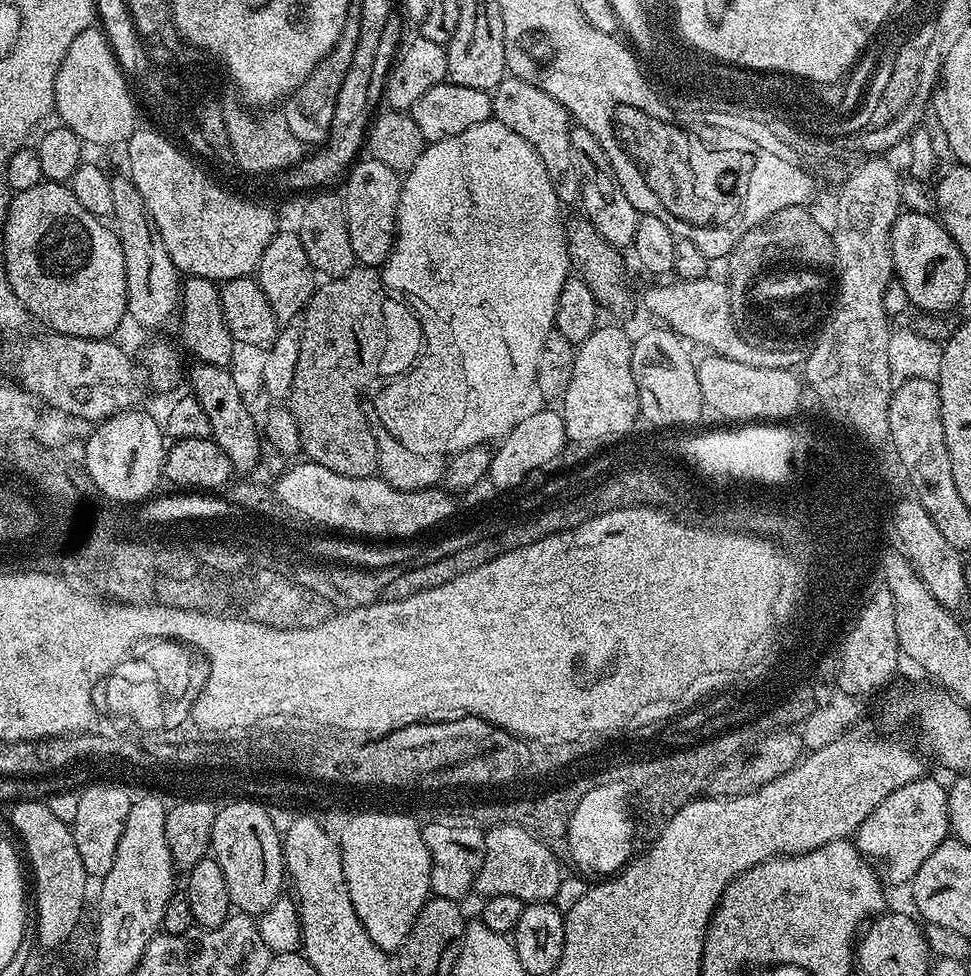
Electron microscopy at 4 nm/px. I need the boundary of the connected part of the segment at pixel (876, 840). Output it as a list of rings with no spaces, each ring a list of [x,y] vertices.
[[[925,774],[904,787],[902,796],[908,799],[908,812],[900,812],[901,793],[890,794],[890,798],[874,806],[874,814],[870,814],[854,834],[854,842],[865,856],[884,863],[882,876],[889,885],[911,882],[926,858],[938,850],[943,840],[949,839],[948,788],[930,776]]]

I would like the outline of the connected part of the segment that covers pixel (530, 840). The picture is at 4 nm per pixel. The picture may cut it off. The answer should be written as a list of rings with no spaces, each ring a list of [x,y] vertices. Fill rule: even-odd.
[[[497,823],[495,827],[484,832],[486,854],[482,862],[482,870],[476,875],[475,891],[481,892],[481,897],[510,894],[514,898],[525,902],[552,902],[560,892],[560,864],[556,856],[535,836],[527,827]]]

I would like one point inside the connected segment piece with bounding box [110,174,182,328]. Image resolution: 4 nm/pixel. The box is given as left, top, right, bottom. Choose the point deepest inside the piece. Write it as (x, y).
(153, 284)

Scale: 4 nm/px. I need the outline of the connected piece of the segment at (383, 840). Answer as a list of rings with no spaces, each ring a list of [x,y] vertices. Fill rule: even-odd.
[[[360,810],[344,829],[340,828],[338,837],[342,839],[342,870],[346,874],[346,886],[350,890],[350,902],[354,902],[354,914],[362,922],[370,942],[389,954],[399,953],[406,942],[422,906],[430,898],[432,883],[432,859],[424,841],[421,825],[413,816],[398,813],[380,813],[375,810]]]

